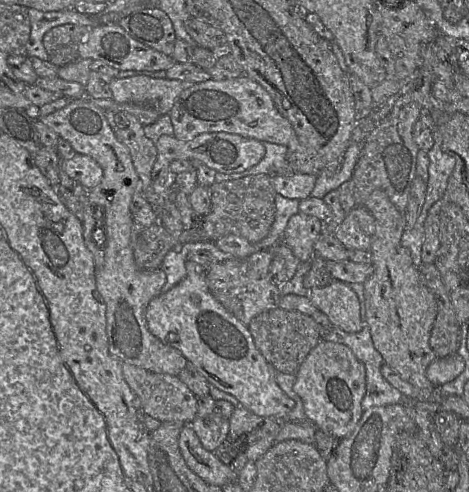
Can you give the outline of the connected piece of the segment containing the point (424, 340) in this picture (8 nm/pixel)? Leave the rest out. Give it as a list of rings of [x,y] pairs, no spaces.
[[[379,189],[369,195],[363,207],[375,219],[375,232],[369,249],[373,273],[363,283],[366,324],[373,345],[383,357],[384,364],[404,381],[421,391],[431,391],[435,396],[437,388],[427,379],[426,369],[439,359],[429,344],[437,315],[437,302],[422,282],[419,268],[414,266],[409,250],[401,245],[405,230],[404,213],[398,211],[387,194]]]

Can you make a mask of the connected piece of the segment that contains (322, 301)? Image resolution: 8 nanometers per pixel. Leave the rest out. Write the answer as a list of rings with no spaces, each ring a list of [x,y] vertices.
[[[333,280],[325,287],[312,288],[308,298],[327,316],[333,327],[348,333],[359,332],[363,328],[357,294],[347,283]]]

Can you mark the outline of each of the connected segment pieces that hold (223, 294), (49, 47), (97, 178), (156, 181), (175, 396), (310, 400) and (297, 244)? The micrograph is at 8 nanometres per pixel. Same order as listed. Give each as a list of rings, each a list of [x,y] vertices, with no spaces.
[[[259,250],[245,258],[230,258],[214,263],[206,272],[207,286],[214,298],[246,327],[262,312],[278,308],[280,288],[270,278],[273,254]]]
[[[63,24],[48,30],[43,37],[48,61],[62,67],[79,59],[79,45],[88,32],[88,27],[74,24]]]
[[[75,153],[70,159],[61,160],[61,169],[86,190],[98,186],[103,179],[103,169],[90,156]]]
[[[207,132],[194,137],[192,140],[179,140],[174,135],[162,135],[155,143],[157,159],[151,172],[153,191],[157,194],[171,194],[173,200],[174,183],[172,182],[169,166],[174,160],[188,160],[202,164],[222,173],[239,173],[255,166],[265,155],[262,142],[244,138],[228,132]]]
[[[122,364],[122,373],[144,414],[160,422],[181,422],[185,425],[191,424],[197,416],[197,398],[178,376],[155,373],[130,364]]]
[[[321,340],[299,366],[293,391],[302,401],[307,420],[317,430],[341,440],[354,431],[364,412],[365,366],[347,346]]]
[[[296,213],[288,220],[282,242],[300,261],[310,261],[314,254],[314,244],[325,230],[325,224],[317,217]]]

